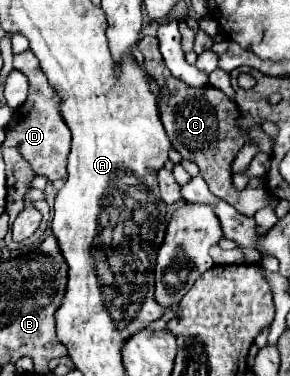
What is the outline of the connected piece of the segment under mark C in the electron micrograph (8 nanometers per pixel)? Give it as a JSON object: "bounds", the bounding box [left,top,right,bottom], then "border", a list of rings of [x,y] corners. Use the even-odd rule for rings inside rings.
{"bounds":[138,38,268,216],"border":[[[142,38],[138,48],[144,56],[146,70],[154,76],[156,84],[160,86],[160,116],[172,146],[182,154],[182,158],[196,162],[200,166],[202,178],[208,182],[210,192],[226,200],[240,214],[254,216],[256,210],[268,206],[268,192],[265,189],[246,187],[242,192],[238,192],[232,184],[232,160],[236,158],[240,146],[246,142],[246,134],[238,128],[240,108],[234,102],[230,102],[222,90],[210,84],[202,88],[190,88],[184,86],[180,80],[172,78],[158,50],[158,38]]]}

